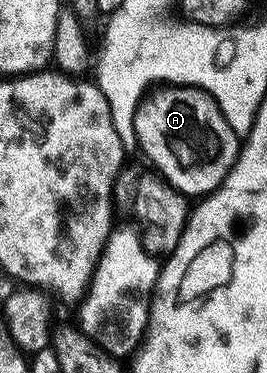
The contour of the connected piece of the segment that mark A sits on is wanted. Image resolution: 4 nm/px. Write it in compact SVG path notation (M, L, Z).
M160 86L152 91L156 90L137 104L130 127L136 131L136 140L149 162L171 187L173 184L185 192L180 193L185 197L203 198L220 187L234 166L242 147L241 137L226 122L215 98L203 88Z

